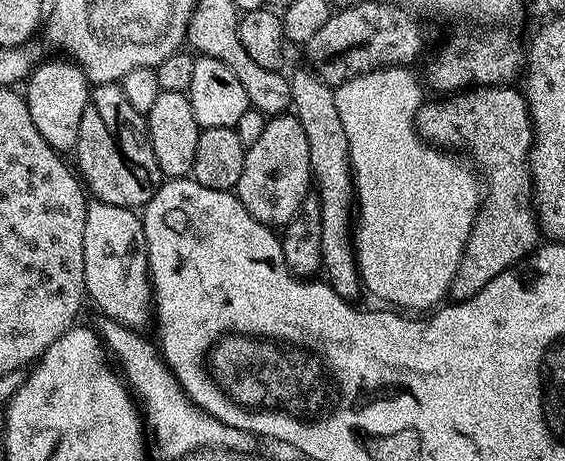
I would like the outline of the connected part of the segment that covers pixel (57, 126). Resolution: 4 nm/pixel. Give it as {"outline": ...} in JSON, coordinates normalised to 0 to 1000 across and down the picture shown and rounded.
{"outline":[[[113,128],[67,137],[48,167],[41,206],[55,239],[55,265],[62,265],[62,282],[76,291],[76,299],[99,330],[120,334],[135,323],[140,308],[140,265],[147,265],[147,239],[158,219],[161,184],[150,169],[150,154],[135,134]]]}

